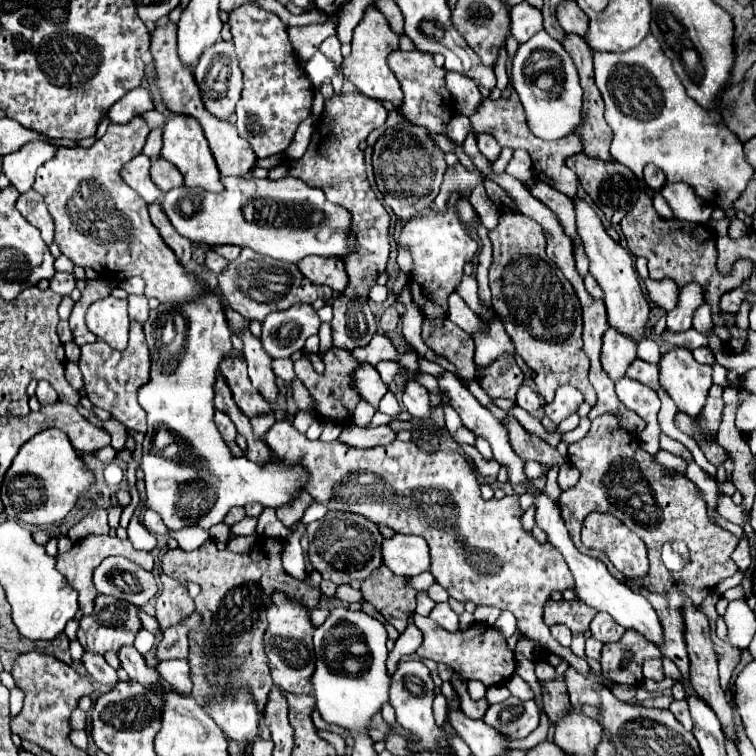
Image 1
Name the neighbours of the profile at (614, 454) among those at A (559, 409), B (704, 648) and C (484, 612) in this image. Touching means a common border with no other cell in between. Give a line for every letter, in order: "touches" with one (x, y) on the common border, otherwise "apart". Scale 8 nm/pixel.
A: apart
B: touches (683, 632)
C: apart

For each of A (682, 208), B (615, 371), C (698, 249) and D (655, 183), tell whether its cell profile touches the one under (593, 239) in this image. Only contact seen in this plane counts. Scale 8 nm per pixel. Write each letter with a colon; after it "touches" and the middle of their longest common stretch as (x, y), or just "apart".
A: apart
B: touches (625, 333)
C: touches (628, 251)
D: apart

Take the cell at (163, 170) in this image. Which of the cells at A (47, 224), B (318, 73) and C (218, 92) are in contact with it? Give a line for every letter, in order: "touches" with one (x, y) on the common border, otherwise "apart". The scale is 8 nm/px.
A: apart
B: apart
C: apart

